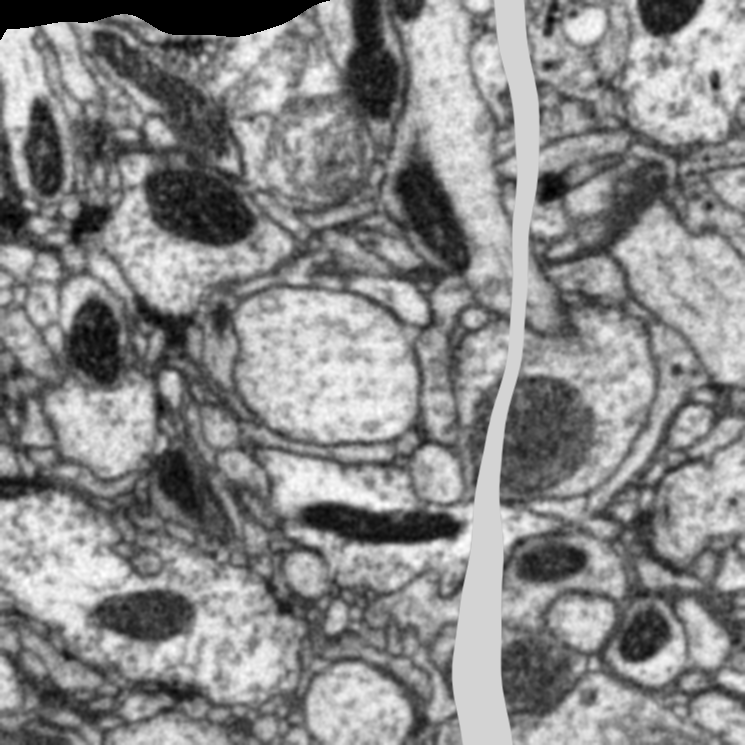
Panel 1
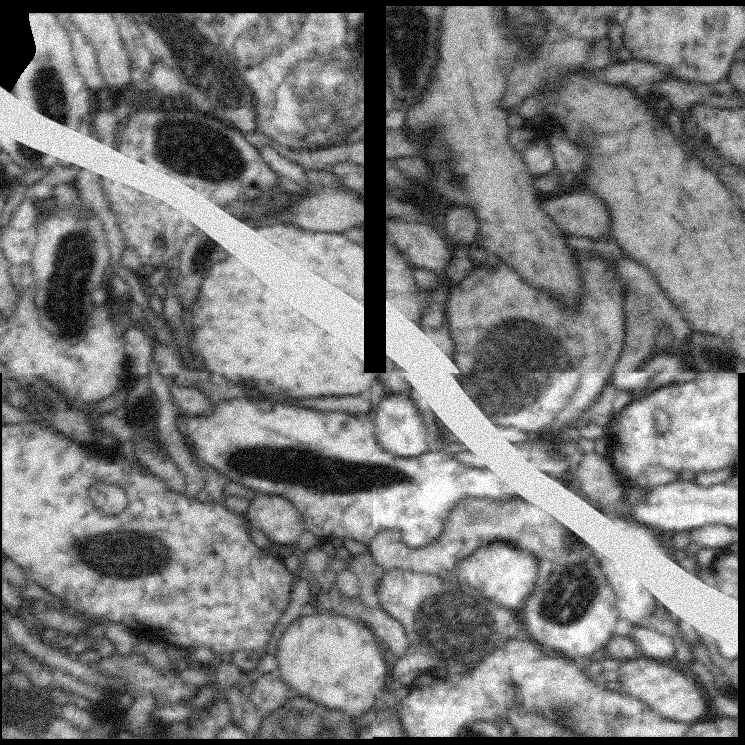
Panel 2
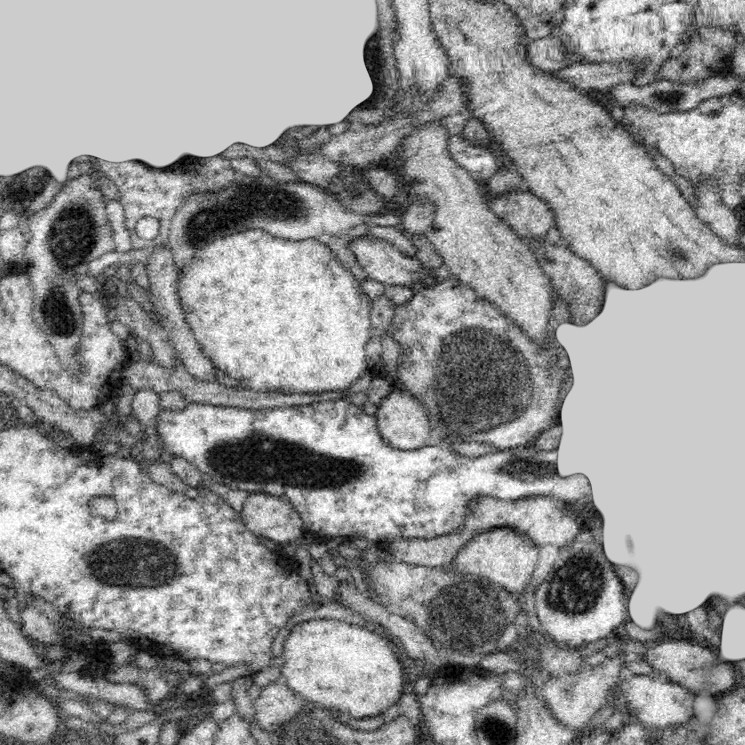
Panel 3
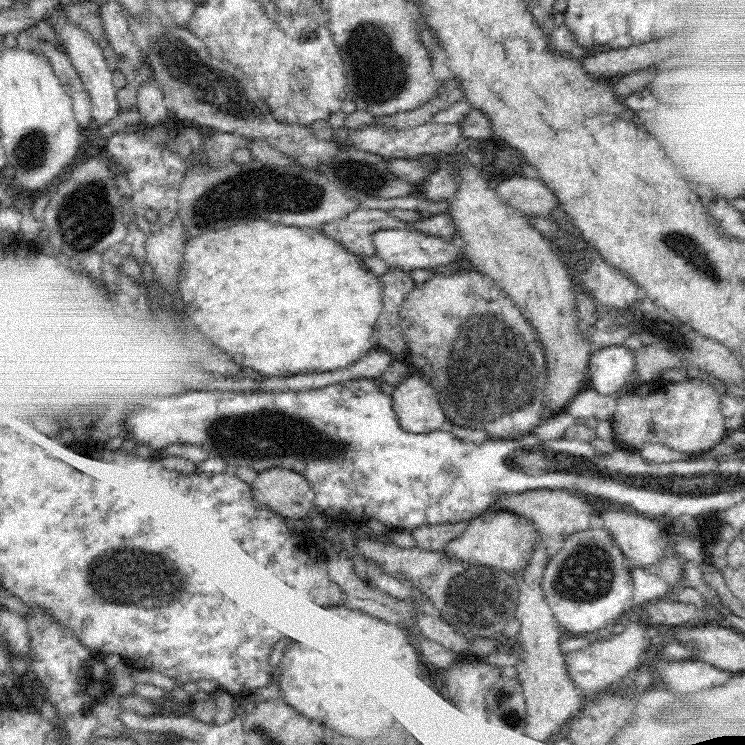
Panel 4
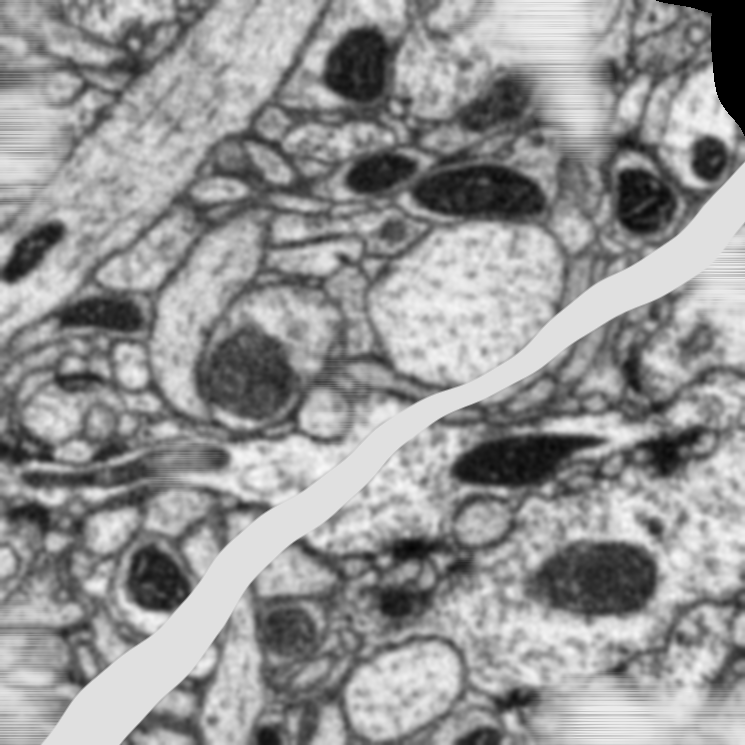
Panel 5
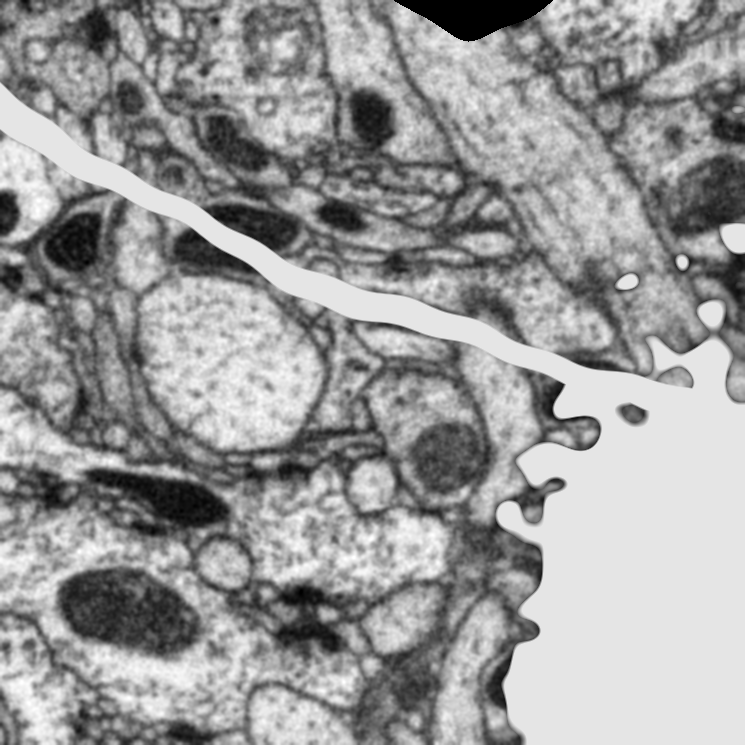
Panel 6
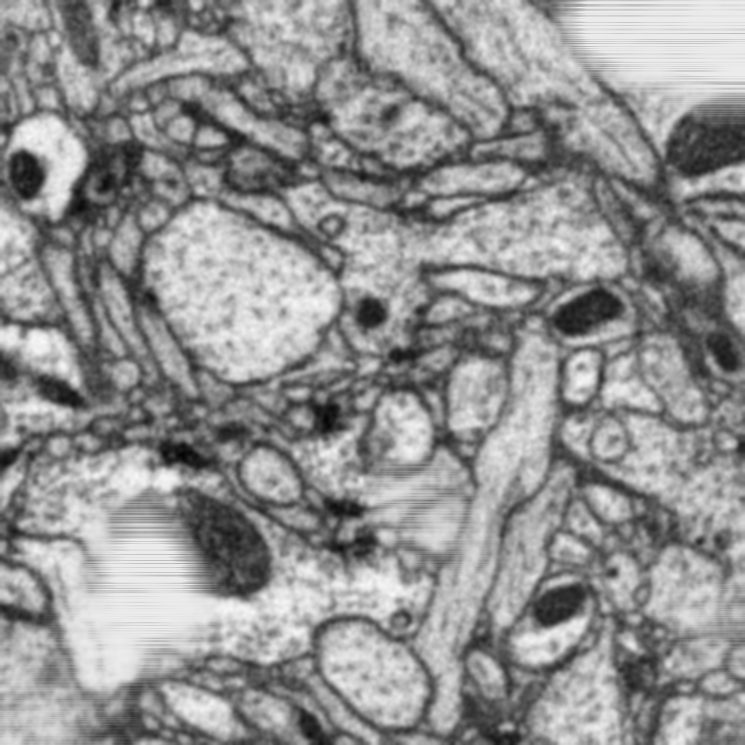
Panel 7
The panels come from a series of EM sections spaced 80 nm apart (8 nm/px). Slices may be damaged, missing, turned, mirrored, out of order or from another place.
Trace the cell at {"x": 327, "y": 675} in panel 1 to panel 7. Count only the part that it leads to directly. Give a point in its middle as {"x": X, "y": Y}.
{"x": 381, "y": 679}

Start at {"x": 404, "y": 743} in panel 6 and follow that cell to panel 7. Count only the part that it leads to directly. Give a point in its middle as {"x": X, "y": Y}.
{"x": 493, "y": 678}

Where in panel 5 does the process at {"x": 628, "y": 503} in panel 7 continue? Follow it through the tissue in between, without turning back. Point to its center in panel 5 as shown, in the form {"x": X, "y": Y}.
{"x": 106, "y": 532}

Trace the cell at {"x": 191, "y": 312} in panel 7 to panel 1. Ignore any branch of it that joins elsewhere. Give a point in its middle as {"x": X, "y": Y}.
{"x": 324, "y": 367}

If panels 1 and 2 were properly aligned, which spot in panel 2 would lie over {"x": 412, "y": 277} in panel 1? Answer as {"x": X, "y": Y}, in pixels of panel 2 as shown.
{"x": 422, "y": 213}

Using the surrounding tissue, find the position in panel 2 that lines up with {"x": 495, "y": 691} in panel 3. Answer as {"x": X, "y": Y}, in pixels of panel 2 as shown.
{"x": 478, "y": 704}

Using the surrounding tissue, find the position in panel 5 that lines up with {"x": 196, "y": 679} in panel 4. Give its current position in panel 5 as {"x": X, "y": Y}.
{"x": 555, "y": 684}

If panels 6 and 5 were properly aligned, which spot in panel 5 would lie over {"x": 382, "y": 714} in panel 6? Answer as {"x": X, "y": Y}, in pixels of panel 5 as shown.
{"x": 319, "y": 661}

